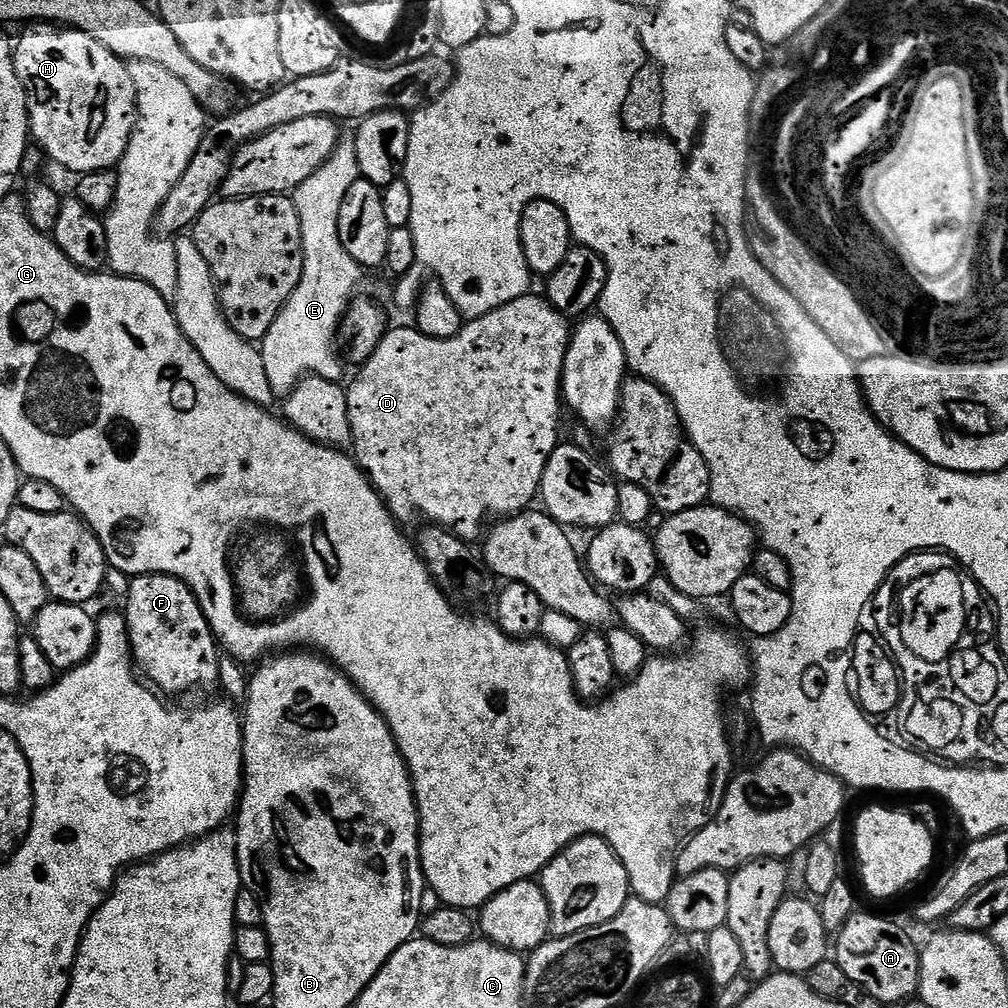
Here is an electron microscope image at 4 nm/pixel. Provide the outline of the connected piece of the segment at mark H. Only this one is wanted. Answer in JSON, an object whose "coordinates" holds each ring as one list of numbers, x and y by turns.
{"coordinates":[[28,26,14,44,16,73,28,92,28,127,33,141,48,151,56,164,75,174,106,172,115,169,126,154,132,132,136,129,136,91,128,64,115,56,98,38,63,26]]}

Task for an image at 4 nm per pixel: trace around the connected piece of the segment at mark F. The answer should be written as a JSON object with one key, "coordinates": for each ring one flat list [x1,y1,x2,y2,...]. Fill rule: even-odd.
{"coordinates":[[167,574,133,576,127,583,128,601,122,607,122,615,128,624,134,664,143,679,172,696,195,688,215,689,220,682,222,652,190,586]]}

